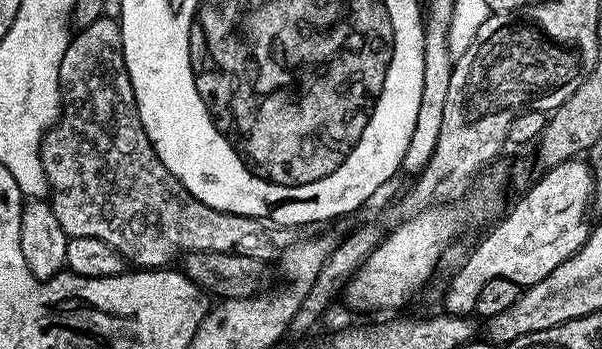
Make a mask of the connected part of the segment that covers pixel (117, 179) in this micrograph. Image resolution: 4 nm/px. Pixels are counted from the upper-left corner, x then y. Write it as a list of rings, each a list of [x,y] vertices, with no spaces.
[[[101,18],[92,22],[87,28],[75,31],[67,52],[60,64],[59,90],[62,94],[62,109],[54,127],[47,130],[38,149],[39,158],[42,160],[44,174],[47,176],[50,193],[48,203],[56,214],[57,221],[66,231],[67,237],[76,238],[100,238],[100,242],[106,242],[108,246],[115,248],[122,256],[123,261],[132,263],[142,270],[152,268],[165,268],[171,262],[188,252],[219,252],[220,254],[244,254],[244,258],[256,258],[257,260],[273,261],[272,258],[281,257],[282,253],[294,243],[296,239],[295,229],[283,228],[280,224],[274,224],[271,220],[261,220],[255,216],[241,216],[231,212],[221,212],[212,206],[204,206],[200,198],[196,198],[182,185],[181,182],[160,162],[144,126],[140,122],[140,114],[136,106],[136,98],[132,90],[132,82],[128,74],[128,66],[124,62],[124,50],[122,49],[122,26],[117,19]]]

